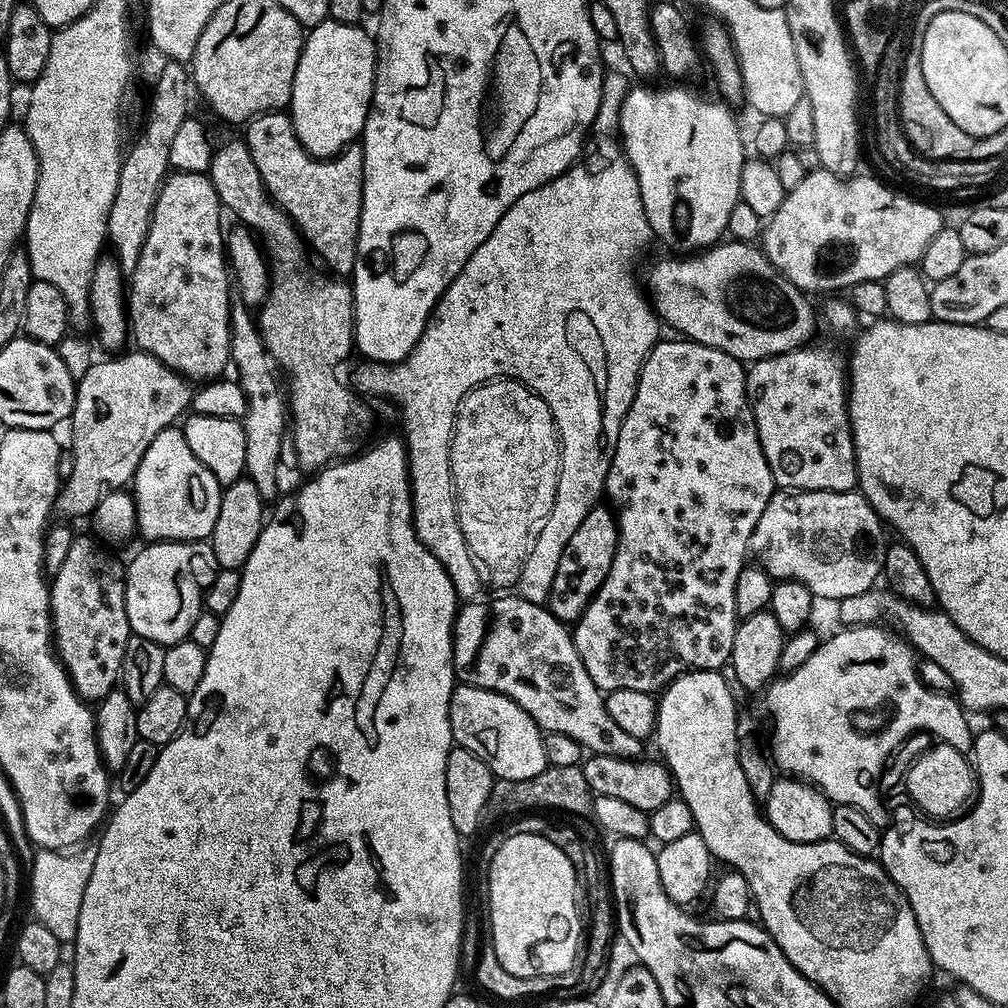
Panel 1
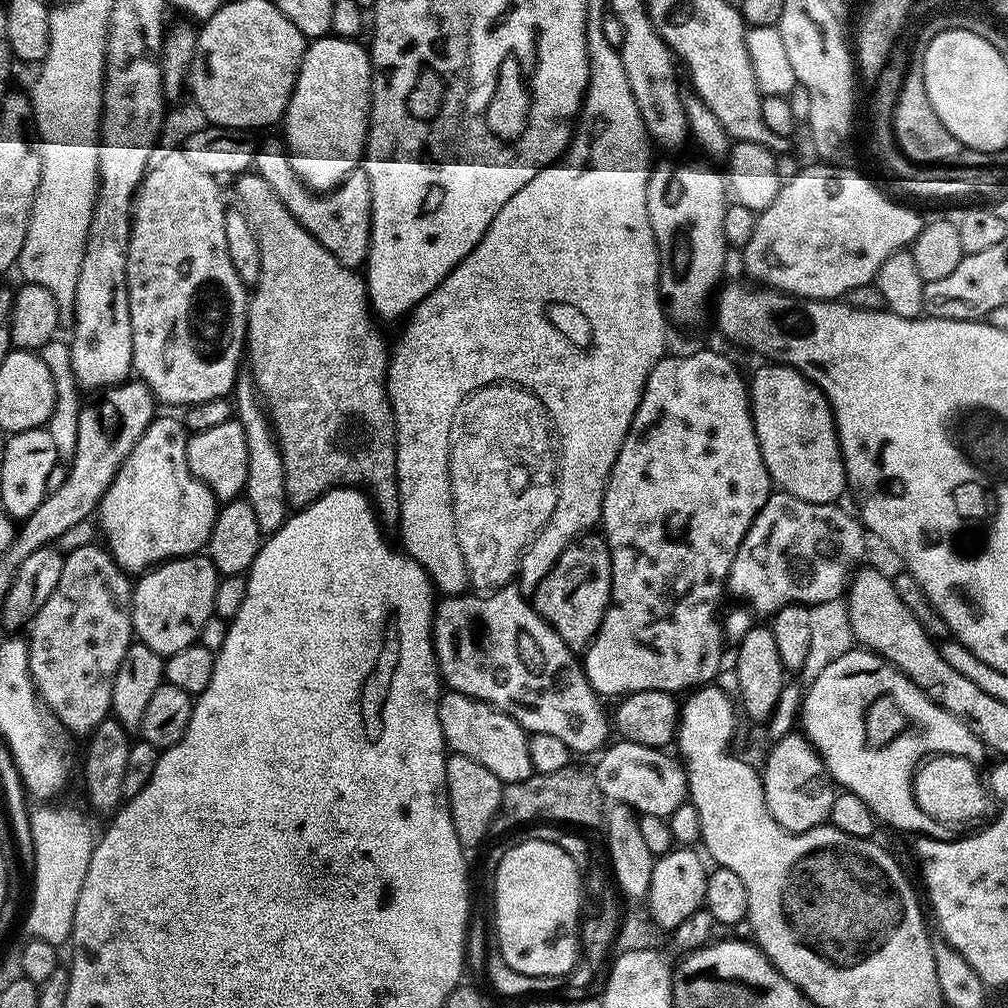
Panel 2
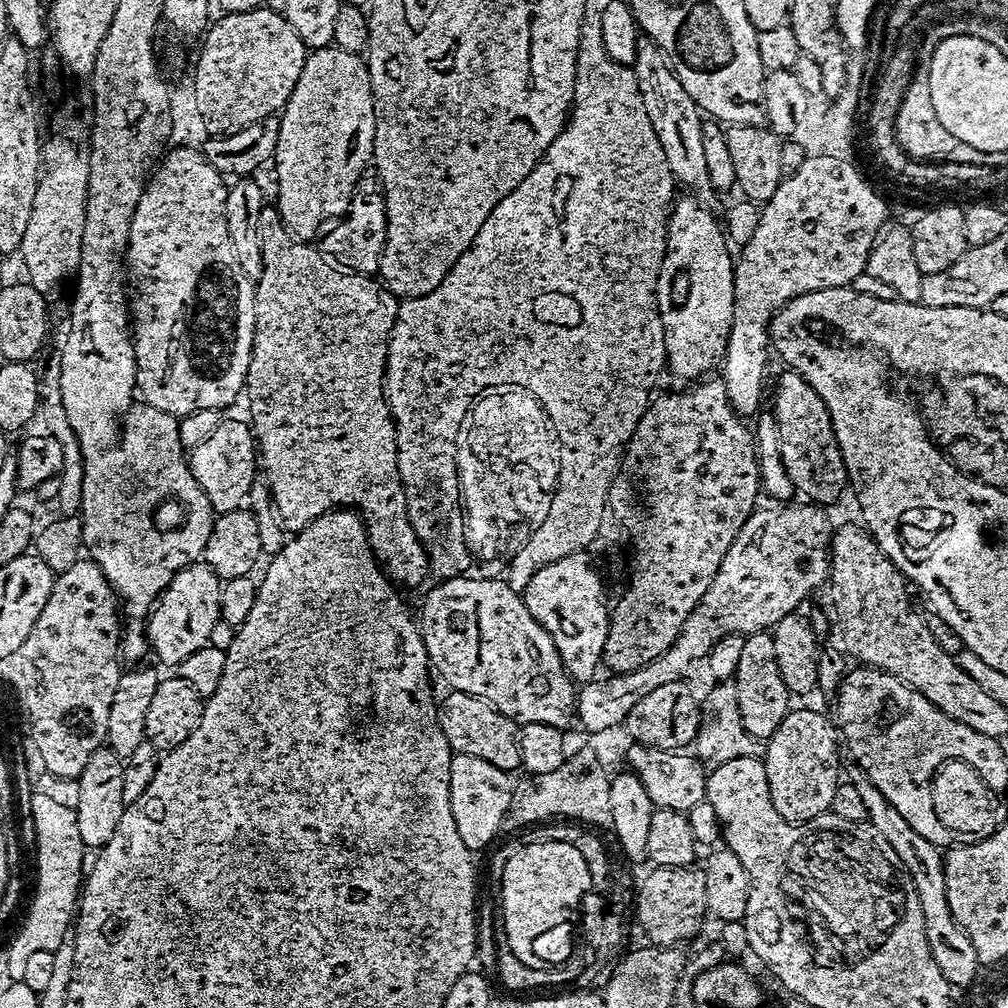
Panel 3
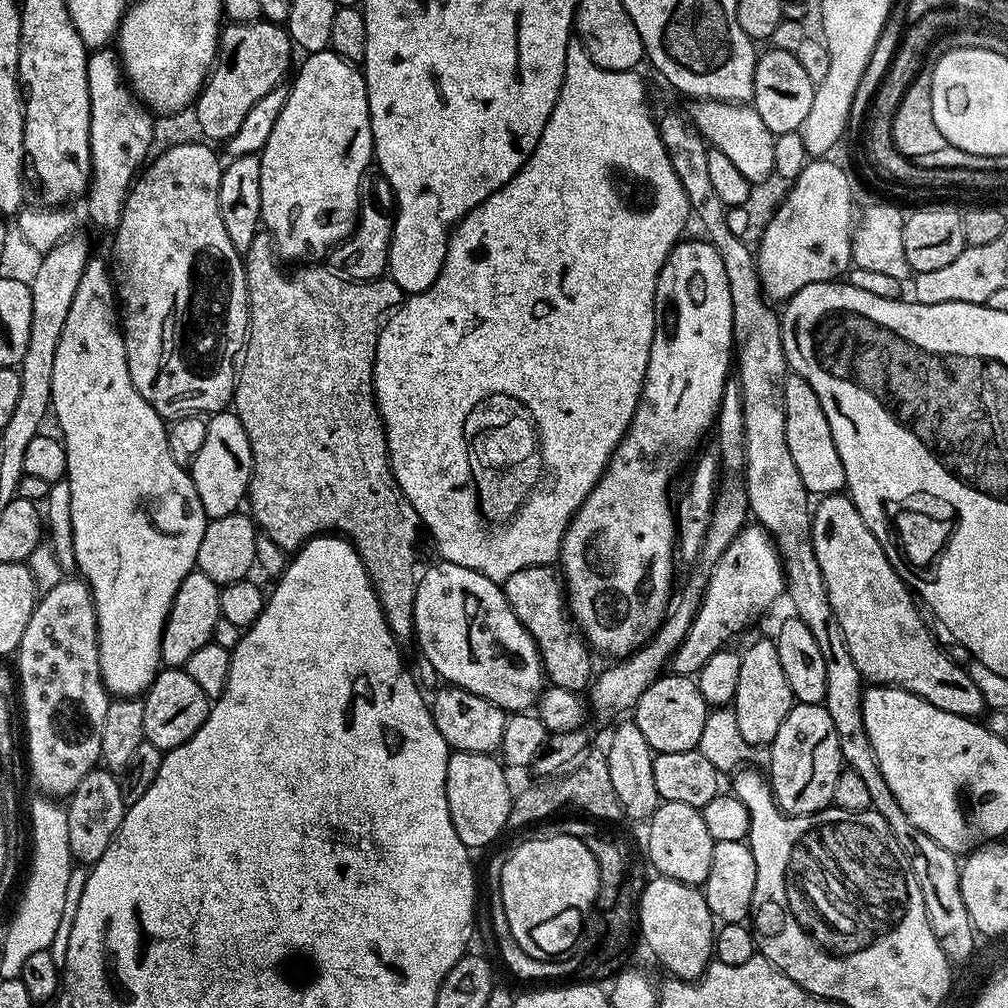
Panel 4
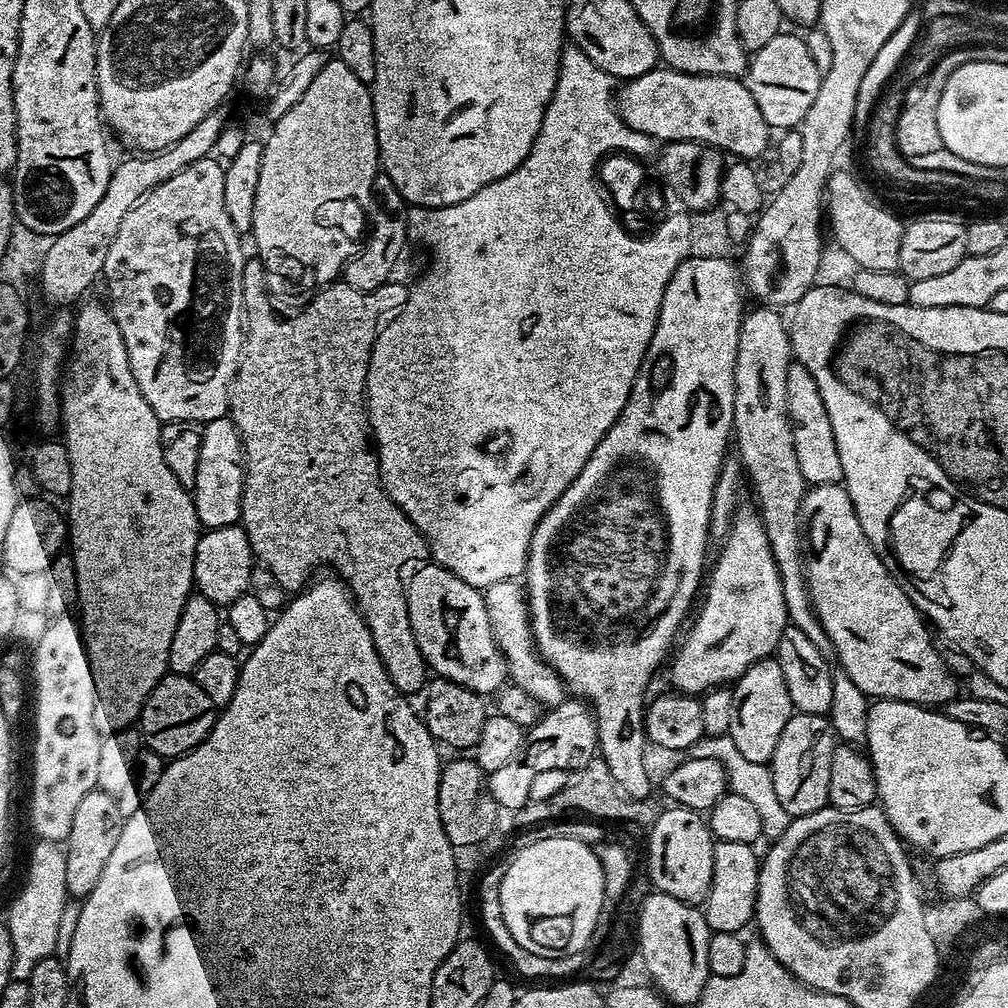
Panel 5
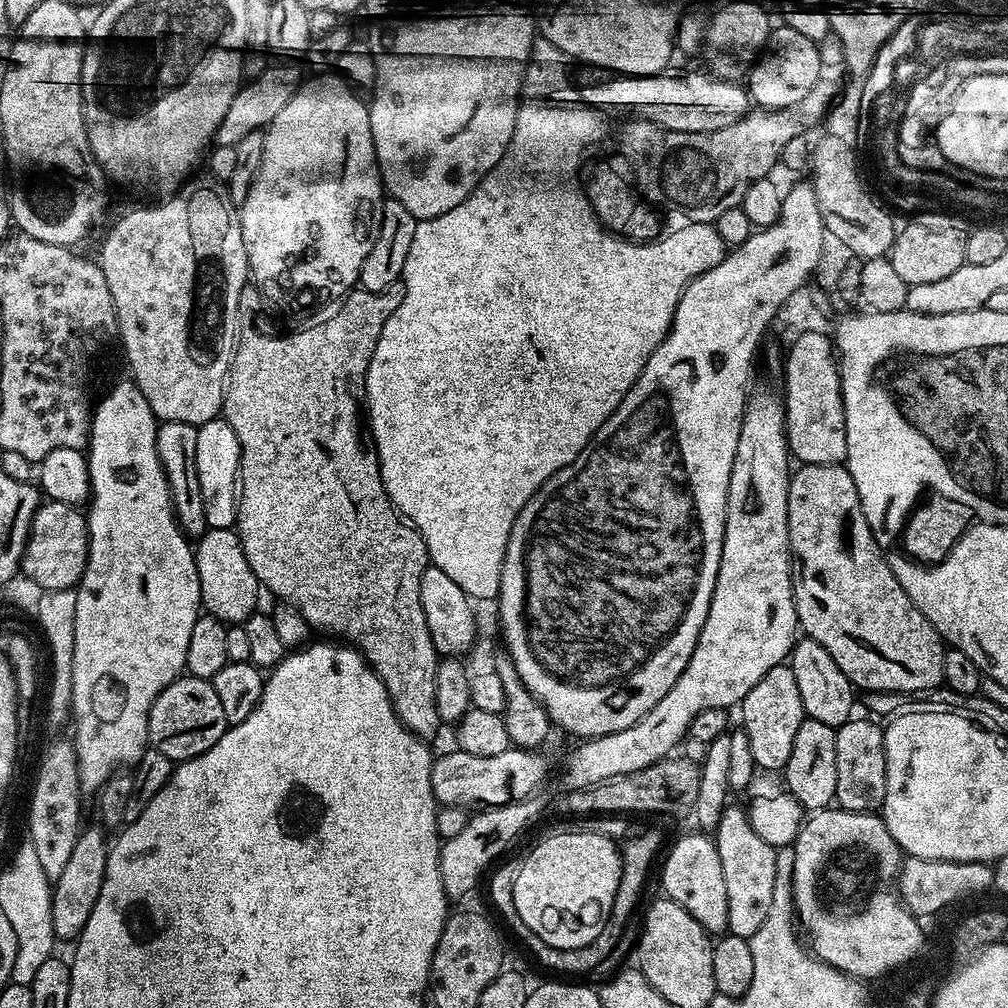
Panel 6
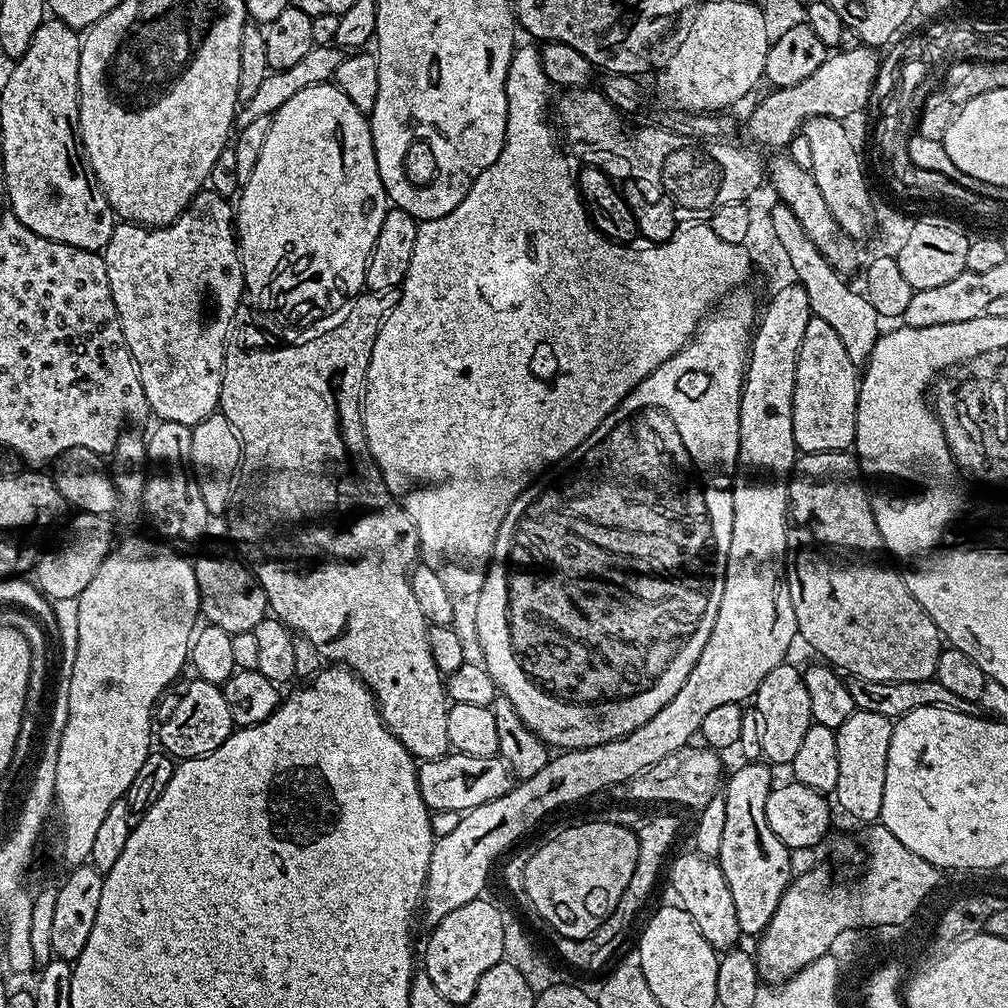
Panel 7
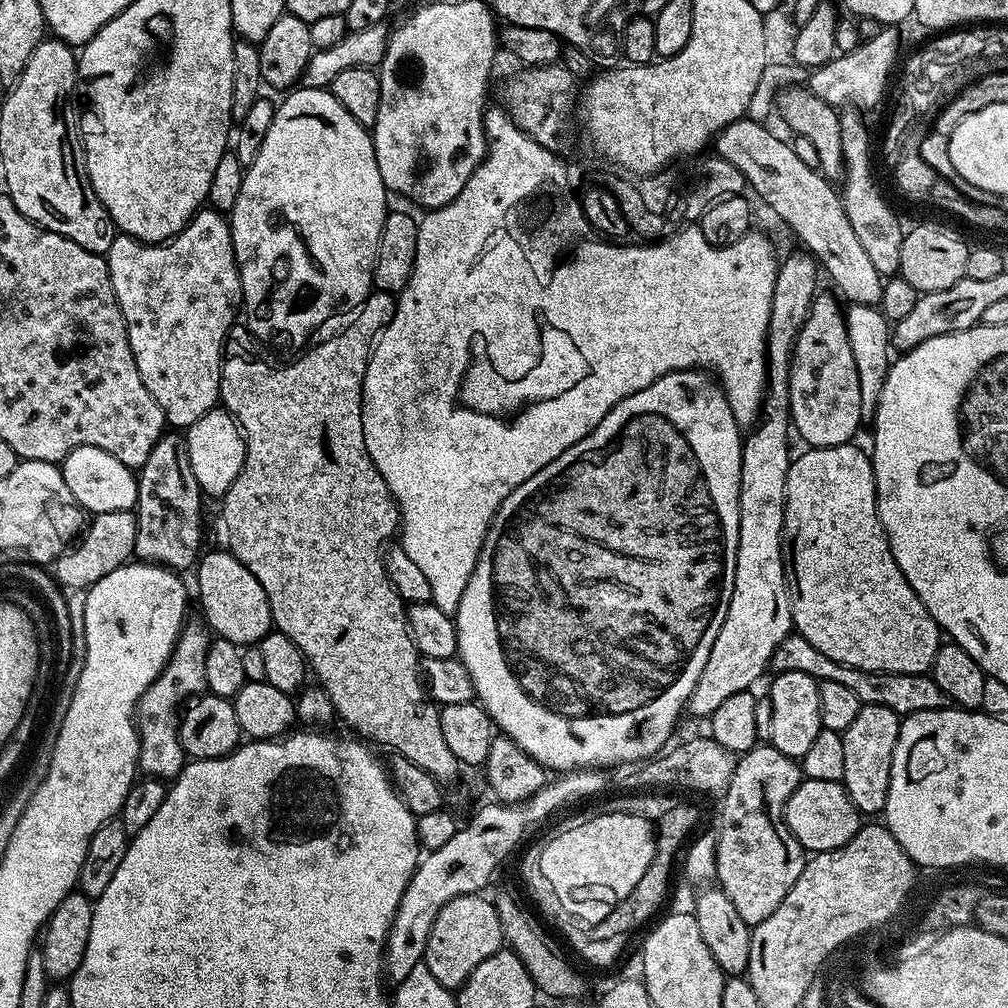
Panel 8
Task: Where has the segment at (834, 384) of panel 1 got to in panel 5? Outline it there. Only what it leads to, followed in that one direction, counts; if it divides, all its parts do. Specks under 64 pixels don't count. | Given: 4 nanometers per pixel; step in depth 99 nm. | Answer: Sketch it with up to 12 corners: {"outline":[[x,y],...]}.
{"outline":[[793,363],[788,411],[805,481],[841,483],[835,430],[807,367]]}

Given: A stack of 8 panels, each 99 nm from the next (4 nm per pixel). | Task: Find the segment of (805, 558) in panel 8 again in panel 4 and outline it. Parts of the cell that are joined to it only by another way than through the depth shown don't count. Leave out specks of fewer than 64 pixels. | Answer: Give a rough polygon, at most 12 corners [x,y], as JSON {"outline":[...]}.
{"outline":[[823,497],[812,549],[850,658],[876,686],[979,717],[852,497]]}

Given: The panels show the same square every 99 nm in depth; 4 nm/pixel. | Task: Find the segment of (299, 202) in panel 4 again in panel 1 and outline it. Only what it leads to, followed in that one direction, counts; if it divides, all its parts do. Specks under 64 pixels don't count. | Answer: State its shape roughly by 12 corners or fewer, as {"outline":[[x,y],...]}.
{"outline":[[331,18],[305,35],[290,115],[311,156],[363,133],[376,41]]}

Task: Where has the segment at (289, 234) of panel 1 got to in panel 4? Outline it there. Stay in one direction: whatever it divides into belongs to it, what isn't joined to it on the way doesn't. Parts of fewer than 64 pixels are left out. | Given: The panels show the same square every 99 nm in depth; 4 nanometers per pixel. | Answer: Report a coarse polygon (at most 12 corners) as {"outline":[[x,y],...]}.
{"outline":[[246,253],[250,515],[352,541],[413,635],[420,515],[372,371],[406,294]]}

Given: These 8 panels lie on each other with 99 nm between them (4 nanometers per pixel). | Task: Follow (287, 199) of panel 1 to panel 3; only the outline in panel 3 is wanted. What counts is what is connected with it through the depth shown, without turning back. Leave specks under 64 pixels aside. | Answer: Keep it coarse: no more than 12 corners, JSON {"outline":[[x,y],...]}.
{"outline":[[368,170],[319,237],[333,264],[375,277],[386,246],[384,184]]}

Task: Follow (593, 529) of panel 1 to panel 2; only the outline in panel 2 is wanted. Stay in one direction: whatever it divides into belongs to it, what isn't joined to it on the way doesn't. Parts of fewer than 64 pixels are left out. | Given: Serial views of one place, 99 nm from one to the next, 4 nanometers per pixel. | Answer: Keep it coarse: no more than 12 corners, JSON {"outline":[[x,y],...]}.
{"outline":[[600,534],[571,540],[530,597],[573,650],[611,600]]}

